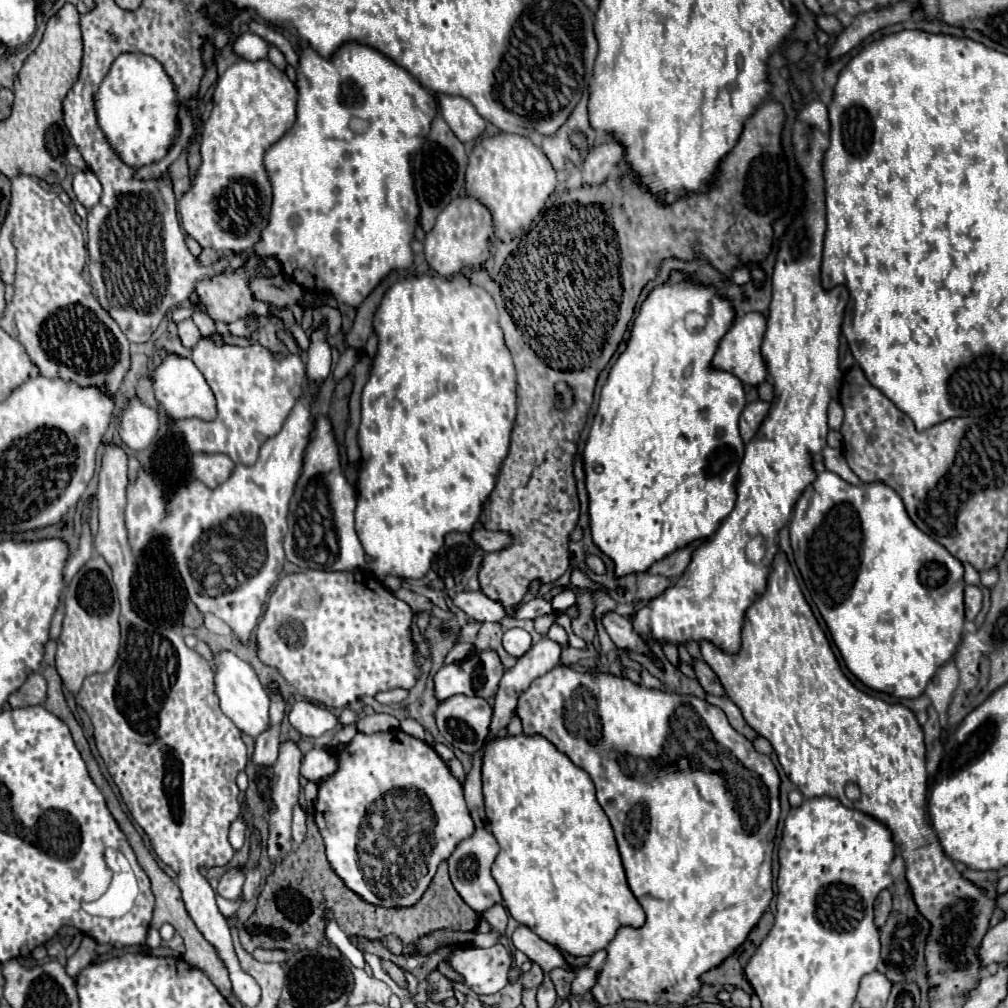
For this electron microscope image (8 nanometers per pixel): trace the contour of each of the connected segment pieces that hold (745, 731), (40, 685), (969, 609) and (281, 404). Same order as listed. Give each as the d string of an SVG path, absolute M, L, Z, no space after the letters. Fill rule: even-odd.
M708 695L708 697L706 697L706 701L708 701L710 705L720 707L720 709L726 713L726 717L728 717L730 725L732 725L738 733L742 733L746 739L750 739L750 741L752 741L752 739L756 737L756 731L748 727L748 723L744 721L744 717L742 717L740 709L738 709L738 707L736 707L728 697L714 697L714 695Z
M40 673L30 675L30 679L8 699L12 709L30 707L30 705L44 705L44 701L46 701L46 681Z
M968 585L964 589L964 603L966 603L966 619L968 621L974 621L974 617L978 615L980 607L982 607L982 591L980 587L974 587L974 585Z
M200 309L194 311L192 321L202 333L202 339L192 349L192 361L216 393L218 417L210 423L200 419L182 419L176 421L172 429L184 435L192 453L224 453L234 463L254 465L262 443L282 429L282 423L286 421L288 413L302 397L300 385L304 383L306 367L300 355L288 355L278 361L262 345L224 345L214 331L214 321Z

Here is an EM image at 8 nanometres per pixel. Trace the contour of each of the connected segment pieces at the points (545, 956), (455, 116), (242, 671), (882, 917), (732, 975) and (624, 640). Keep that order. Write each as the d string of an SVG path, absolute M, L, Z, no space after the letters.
M520 925L514 931L512 941L514 941L514 947L518 951L522 951L524 955L528 955L530 961L538 963L546 971L550 971L554 967L568 967L566 961L564 961L564 957L562 957L562 953L554 945L546 943L536 933L532 933L532 929L528 929L526 925Z
M438 93L434 97L438 99L438 113L462 143L474 141L484 131L484 119L468 99Z
M224 651L220 655L216 655L216 673L214 673L214 683L216 683L216 693L220 697L220 707L222 711L236 723L236 727L250 735L250 737L258 737L260 733L268 731L270 723L270 697L264 691L262 683L258 681L256 673L252 671L252 667L248 663L244 663L242 659L238 659L234 653Z
M884 889L884 891L878 895L876 903L874 903L874 923L876 923L878 927L882 927L882 925L886 923L888 913L890 913L890 907L892 907L892 895L890 895L888 889Z
M744 945L744 949L740 949L738 953L734 953L732 957L728 957L720 967L708 971L702 975L702 981L708 985L732 985L736 989L746 991L748 995L752 995L752 987L744 975L744 965L750 959L750 949L748 945Z
M616 611L604 613L602 627L606 629L606 633L610 635L610 639L618 647L630 649L630 651L638 651L638 653L650 653L648 645L642 643L642 639L638 639L638 635L634 635L634 629L630 627L630 621L626 617L618 615Z

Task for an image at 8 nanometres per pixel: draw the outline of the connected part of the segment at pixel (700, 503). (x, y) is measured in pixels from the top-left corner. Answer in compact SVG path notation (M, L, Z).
M672 273L670 281L662 287L656 287L650 297L642 303L638 317L634 319L632 335L628 341L626 351L618 357L612 365L606 385L602 387L600 405L594 415L594 423L588 433L588 441L584 447L584 473L586 473L586 493L588 493L588 513L590 513L590 533L594 545L612 559L616 579L626 577L630 573L646 573L654 563L666 559L674 551L682 547L690 547L694 541L708 541L732 511L736 495L734 495L734 481L738 475L738 463L742 461L744 443L738 433L738 417L746 405L742 381L726 371L716 371L710 367L710 359L718 347L718 341L732 325L732 309L730 303L716 295L712 287L698 287L688 285L680 273Z

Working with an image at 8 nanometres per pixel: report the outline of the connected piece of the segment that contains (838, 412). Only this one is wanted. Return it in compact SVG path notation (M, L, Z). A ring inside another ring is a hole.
M834 399L830 405L828 405L828 425L830 425L830 429L840 429L840 425L842 425L842 417L844 417L844 413L842 413L842 405Z

